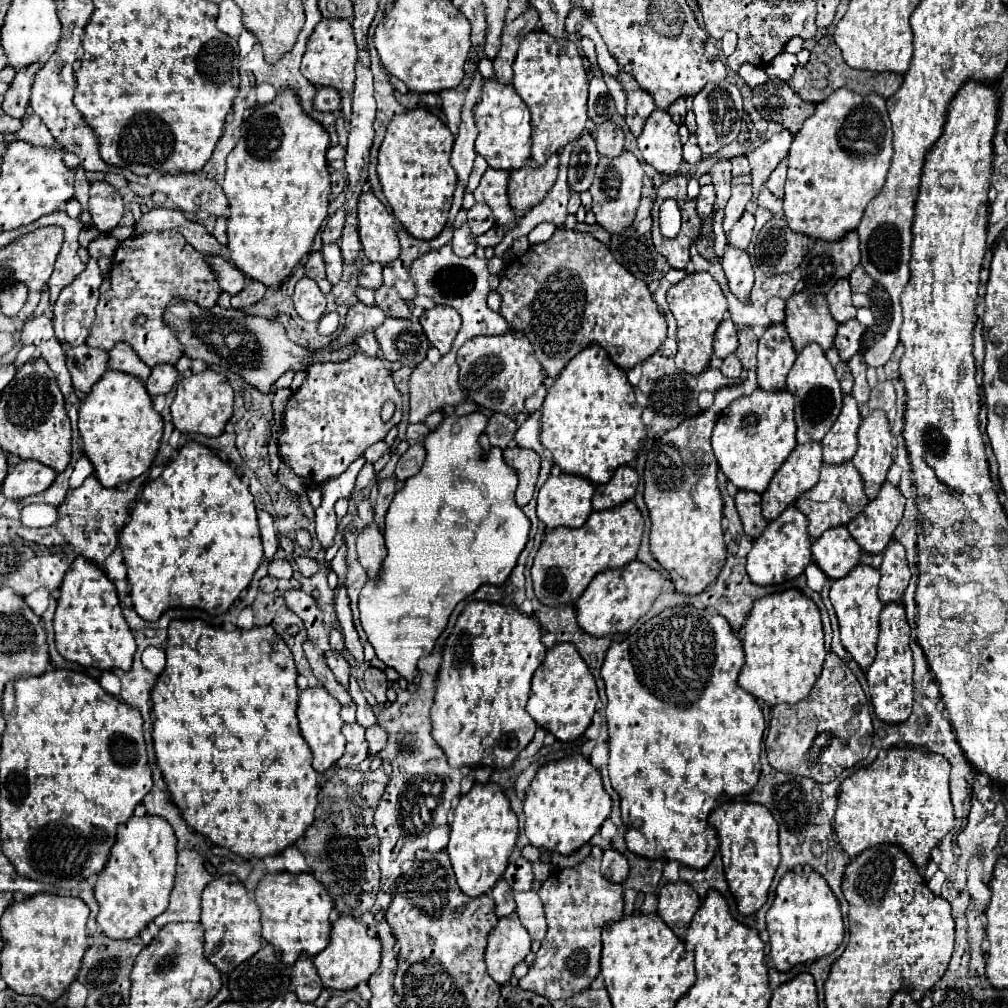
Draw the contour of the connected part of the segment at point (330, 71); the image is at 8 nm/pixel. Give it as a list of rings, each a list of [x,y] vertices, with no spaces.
[[[322,19],[312,31],[306,51],[302,57],[300,71],[316,87],[334,87],[340,93],[350,93],[354,87],[354,65],[356,65],[356,43],[352,31],[348,31],[348,19]]]

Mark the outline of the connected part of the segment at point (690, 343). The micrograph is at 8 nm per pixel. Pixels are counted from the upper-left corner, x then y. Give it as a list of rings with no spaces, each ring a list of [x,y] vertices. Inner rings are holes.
[[[706,271],[686,275],[680,283],[672,285],[668,289],[668,301],[670,301],[670,311],[674,313],[678,321],[678,353],[676,353],[676,367],[680,367],[686,373],[700,373],[708,367],[710,357],[712,357],[712,337],[720,321],[724,319],[726,313],[726,297],[716,283],[712,275]]]

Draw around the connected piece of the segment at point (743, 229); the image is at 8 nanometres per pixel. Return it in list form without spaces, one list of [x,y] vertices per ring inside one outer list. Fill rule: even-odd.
[[[744,213],[738,223],[732,227],[730,235],[728,235],[728,243],[740,247],[740,249],[746,249],[748,243],[750,243],[750,237],[752,237],[752,231],[754,231],[754,215],[752,213]]]

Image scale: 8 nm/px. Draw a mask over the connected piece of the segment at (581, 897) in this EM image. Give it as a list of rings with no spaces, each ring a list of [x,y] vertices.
[[[592,847],[590,855],[568,869],[556,869],[538,889],[538,897],[546,911],[548,933],[536,953],[536,959],[520,979],[520,989],[536,991],[550,1001],[568,999],[582,989],[588,989],[600,973],[600,931],[606,923],[618,921],[624,911],[622,887],[608,883],[600,873],[602,849]]]

